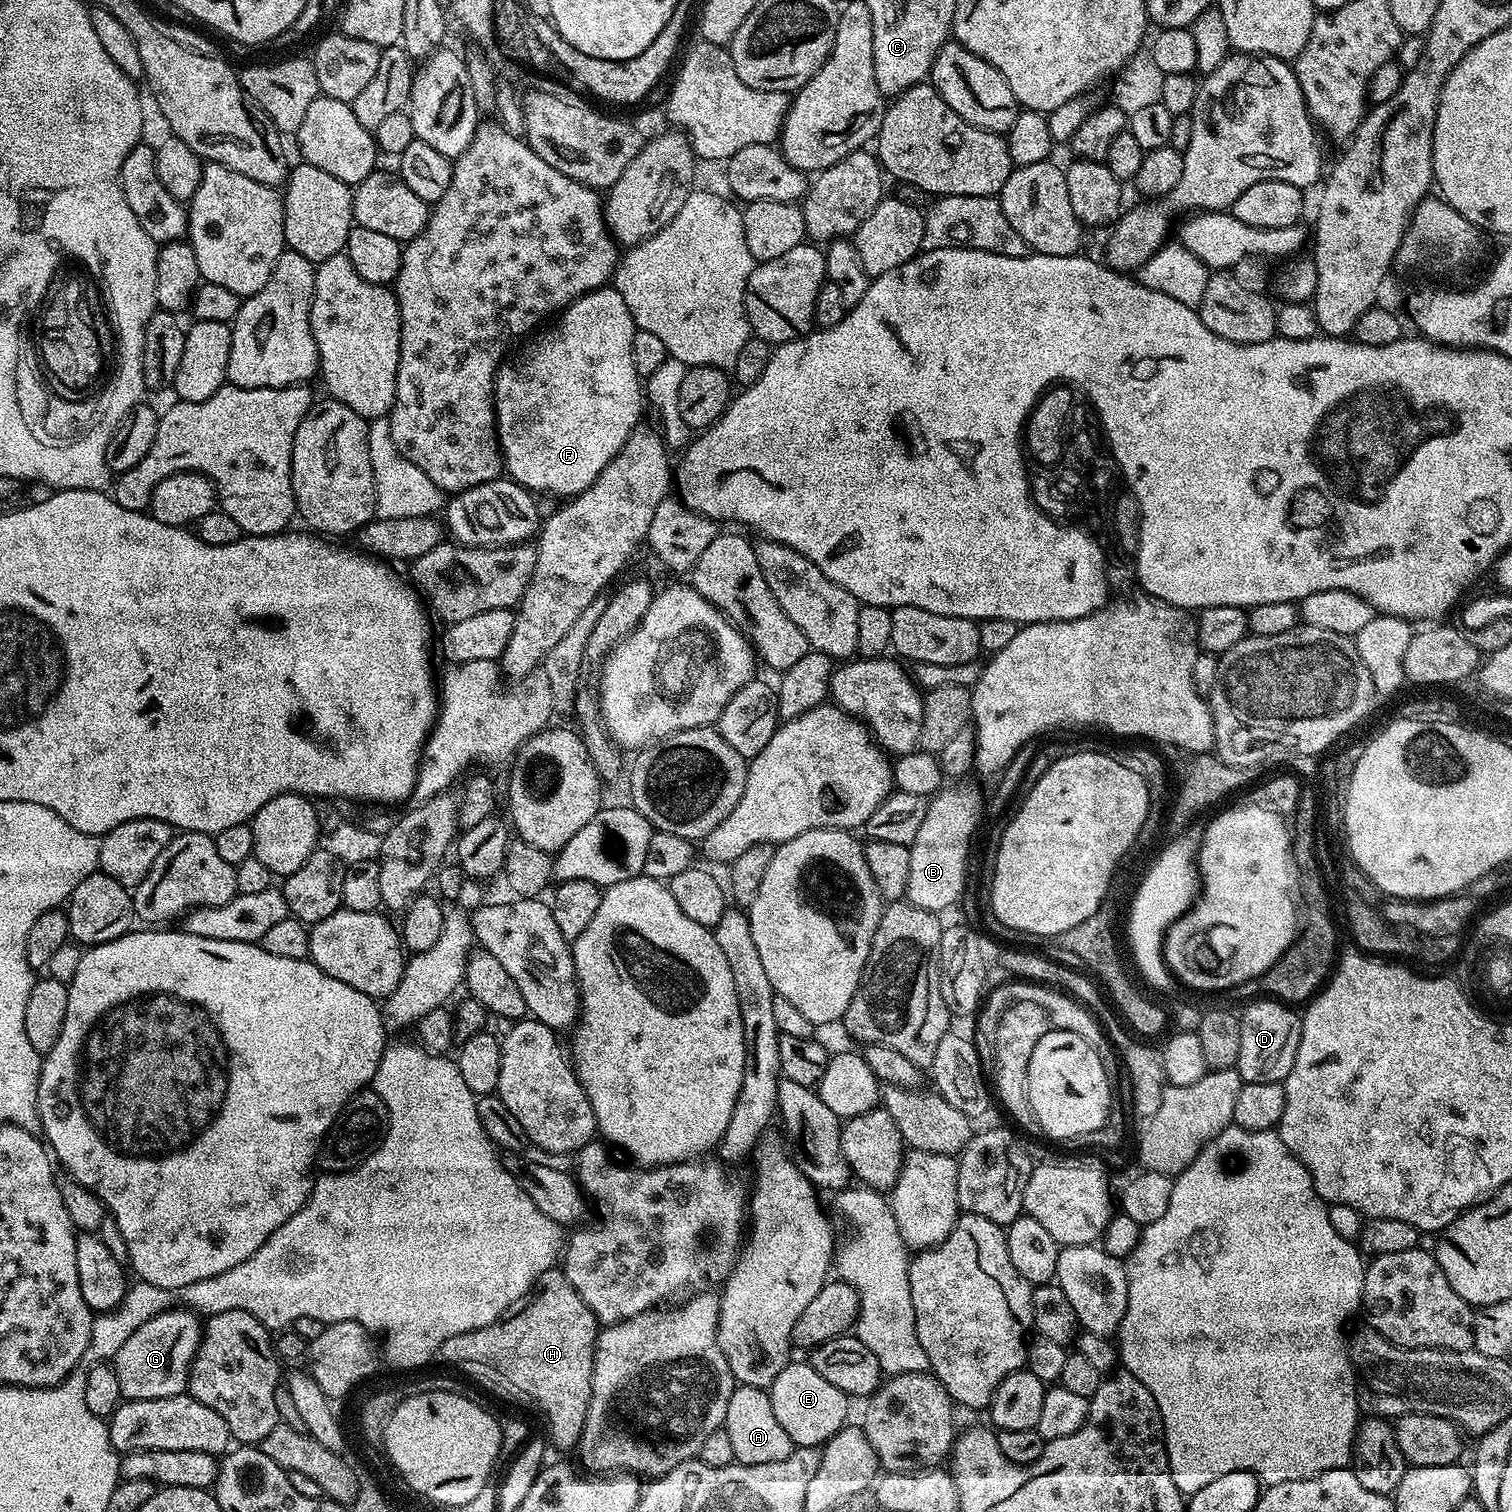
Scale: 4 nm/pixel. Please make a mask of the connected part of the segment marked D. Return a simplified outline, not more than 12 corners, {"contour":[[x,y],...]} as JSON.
{"contour":[[1271,998],[1239,1013],[1235,1069],[1279,1084],[1298,1054],[1301,1013]]}

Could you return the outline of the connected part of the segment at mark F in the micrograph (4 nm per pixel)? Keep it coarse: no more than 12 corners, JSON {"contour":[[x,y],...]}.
{"contour":[[605,286],[496,374],[504,472],[575,498],[641,423]]}

